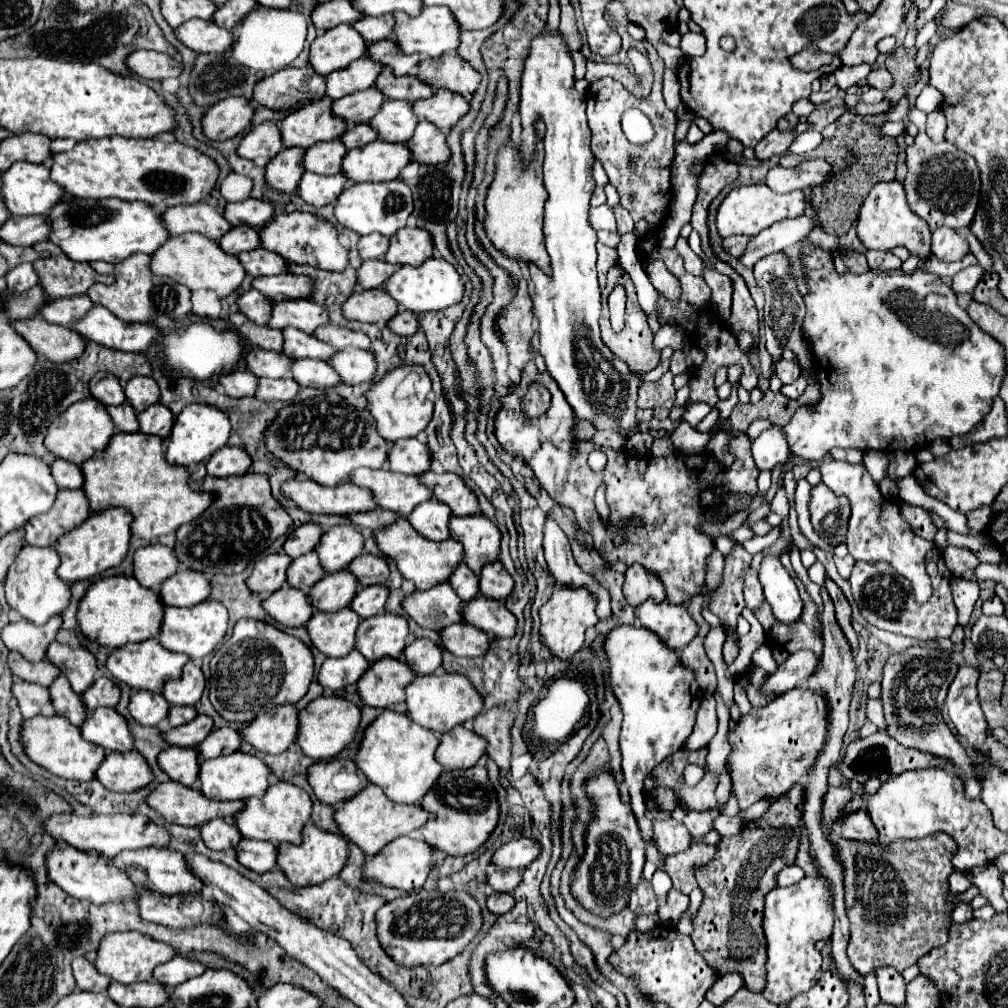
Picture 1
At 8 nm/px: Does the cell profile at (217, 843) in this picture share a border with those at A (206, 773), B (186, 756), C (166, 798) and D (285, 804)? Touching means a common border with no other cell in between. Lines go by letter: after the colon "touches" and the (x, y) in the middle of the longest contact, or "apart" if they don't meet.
A: apart
B: apart
C: touches (216, 818)
D: touches (236, 828)

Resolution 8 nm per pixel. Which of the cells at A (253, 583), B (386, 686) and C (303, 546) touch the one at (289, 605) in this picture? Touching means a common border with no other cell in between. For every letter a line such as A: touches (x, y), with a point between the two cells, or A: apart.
A: touches (274, 590)
B: apart
C: apart

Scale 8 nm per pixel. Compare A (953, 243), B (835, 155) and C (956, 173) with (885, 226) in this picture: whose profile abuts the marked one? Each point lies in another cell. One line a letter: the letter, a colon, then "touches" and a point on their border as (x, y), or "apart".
A: touches (930, 244)
B: touches (869, 192)
C: touches (913, 211)

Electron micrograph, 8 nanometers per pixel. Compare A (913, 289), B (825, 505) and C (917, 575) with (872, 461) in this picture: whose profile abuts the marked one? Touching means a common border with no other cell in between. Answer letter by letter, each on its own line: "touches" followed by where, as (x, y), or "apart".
A: touches (875, 450)
B: apart
C: touches (869, 474)

